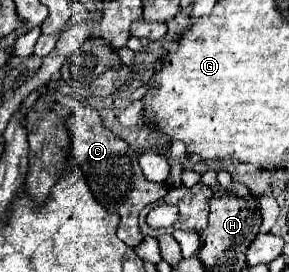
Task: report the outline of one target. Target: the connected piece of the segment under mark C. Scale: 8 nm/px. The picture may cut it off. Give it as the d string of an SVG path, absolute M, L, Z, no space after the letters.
M90 106L76 108L68 118L68 128L74 134L76 166L84 174L94 198L100 204L110 204L104 208L120 216L118 238L122 238L128 246L136 248L144 238L144 234L138 228L138 214L144 206L166 196L168 192L166 184L154 184L142 176L142 170L138 166L138 154L124 140L116 138L110 130L102 126L100 114L94 108Z

